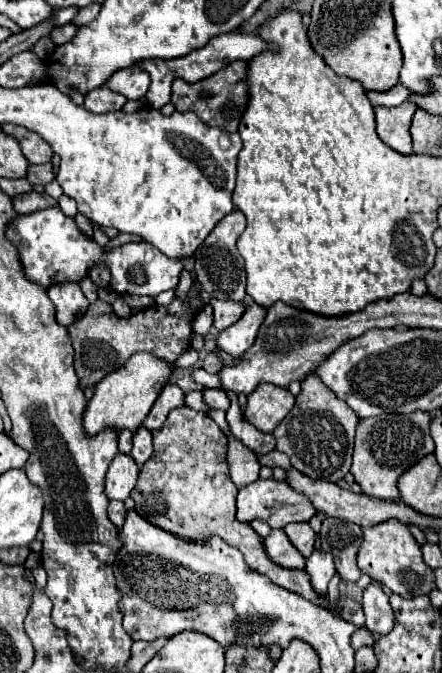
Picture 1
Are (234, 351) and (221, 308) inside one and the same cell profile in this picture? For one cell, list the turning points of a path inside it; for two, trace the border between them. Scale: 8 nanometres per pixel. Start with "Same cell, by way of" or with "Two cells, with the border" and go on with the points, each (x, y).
Two cells, with the border (218, 332), (227, 329), (228, 327), (230, 327), (230, 325), (235, 325), (236, 321), (243, 317), (244, 311), (247, 307), (247, 303)

